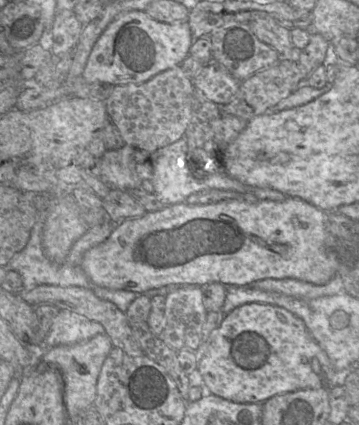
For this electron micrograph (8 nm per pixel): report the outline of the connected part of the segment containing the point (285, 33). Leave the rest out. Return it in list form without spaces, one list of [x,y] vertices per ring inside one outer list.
[[[256,19],[247,24],[259,40],[279,53],[281,59],[298,61],[301,50],[294,47],[289,28],[274,19]]]

